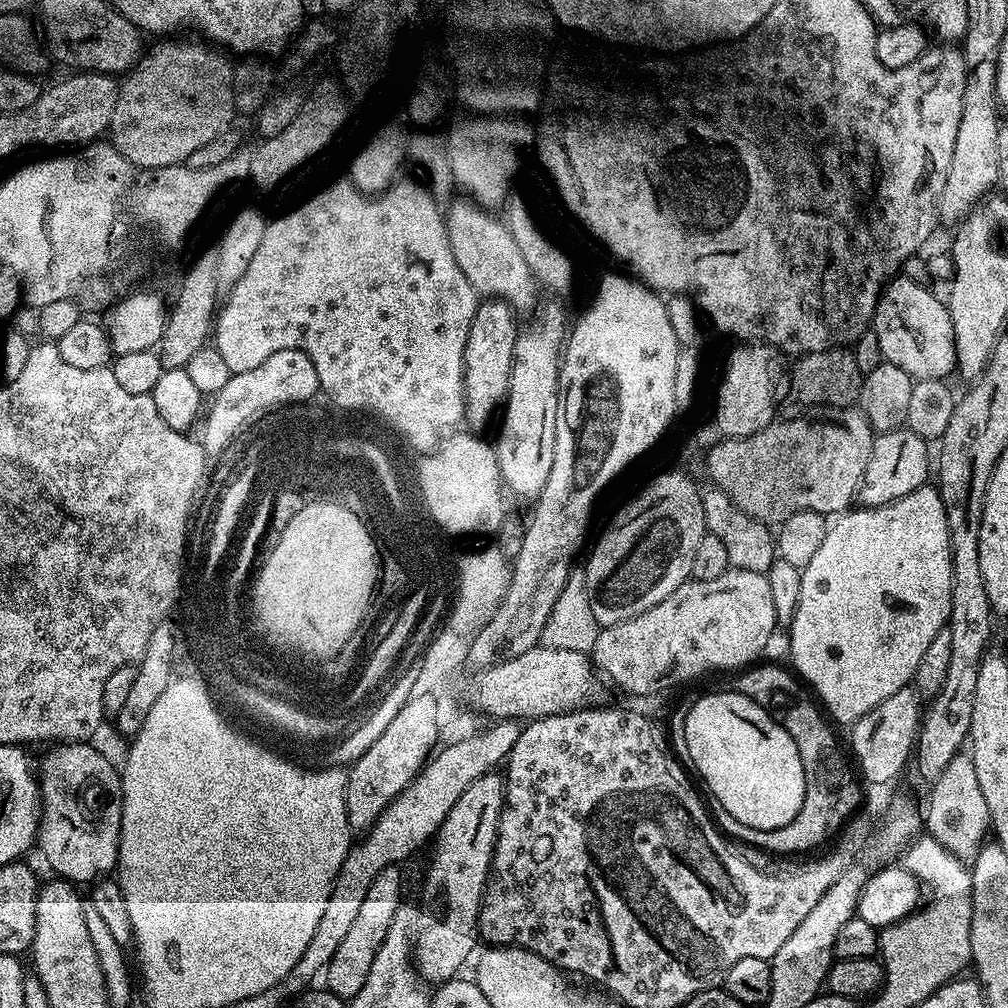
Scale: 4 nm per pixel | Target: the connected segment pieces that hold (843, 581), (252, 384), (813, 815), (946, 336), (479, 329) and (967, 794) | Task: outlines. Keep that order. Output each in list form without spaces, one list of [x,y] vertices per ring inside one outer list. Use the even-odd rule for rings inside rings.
[[[925,486],[900,500],[895,500],[892,504],[868,506],[865,509],[865,512],[849,511],[846,516],[848,521],[837,532],[836,529],[829,531],[828,537],[822,544],[822,550],[818,550],[818,554],[814,556],[814,562],[810,562],[810,566],[803,569],[800,577],[800,603],[796,605],[794,617],[790,622],[792,623],[793,664],[791,667],[798,673],[801,681],[804,679],[820,695],[819,703],[837,725],[838,723],[852,724],[863,716],[871,717],[890,697],[909,687],[913,683],[911,680],[915,678],[916,672],[918,676],[921,671],[924,656],[932,649],[931,643],[946,628],[952,614],[952,587],[955,586],[952,565],[952,530],[948,524],[948,511],[944,505],[943,495],[937,489],[935,492],[932,486]]]
[[[278,350],[278,354],[270,354],[270,358],[262,362],[262,366],[232,373],[230,382],[226,382],[226,386],[222,386],[222,390],[218,390],[207,405],[206,415],[202,420],[205,453],[209,457],[219,457],[257,418],[281,406],[303,405],[319,392],[318,370],[314,370],[314,362],[310,362],[310,358],[302,350]]]
[[[808,702],[798,704],[782,718],[784,727],[794,738],[795,745],[798,746],[799,756],[804,762],[805,769],[814,768],[812,769],[812,783],[802,810],[794,822],[774,830],[758,830],[750,826],[742,826],[742,822],[738,822],[734,814],[723,810],[717,811],[714,816],[717,825],[733,841],[741,840],[744,844],[753,844],[754,847],[761,848],[764,852],[777,852],[780,856],[788,856],[791,852],[808,852],[837,831],[838,834],[861,807],[863,803],[861,781],[855,767],[853,763],[851,766],[842,752],[832,730],[833,725],[825,716],[823,709],[813,704]]]
[[[907,274],[897,275],[895,278],[887,281],[883,285],[882,291],[880,293],[880,301],[876,304],[876,315],[873,316],[870,325],[871,331],[878,334],[878,342],[882,346],[882,354],[884,355],[885,361],[894,366],[898,366],[902,370],[906,370],[906,374],[912,376],[913,381],[920,380],[944,380],[948,378],[952,372],[955,373],[958,368],[958,355],[957,355],[957,333],[955,330],[955,324],[952,321],[952,313],[948,311],[947,303],[943,299],[939,300],[930,289],[927,288],[927,283],[921,282],[919,280],[911,280]]]
[[[484,298],[477,303],[474,322],[470,322],[470,334],[466,338],[464,351],[464,419],[473,429],[482,427],[491,418],[492,411],[494,416],[504,393],[508,391],[518,331],[518,323],[512,315],[513,309],[504,301]]]
[[[966,752],[956,755],[932,788],[928,812],[926,808],[924,816],[925,827],[932,829],[931,835],[957,857],[965,862],[974,860],[977,850],[987,839],[986,832],[989,833],[992,821],[971,755]]]

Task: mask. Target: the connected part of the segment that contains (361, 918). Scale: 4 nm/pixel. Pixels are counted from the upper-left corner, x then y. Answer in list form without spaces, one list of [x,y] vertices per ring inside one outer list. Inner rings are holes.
[[[393,866],[377,874],[368,890],[368,897],[362,902],[362,910],[358,910],[358,918],[354,918],[354,926],[350,926],[350,934],[342,938],[342,946],[338,946],[334,958],[327,966],[327,991],[333,992],[345,1002],[356,996],[362,986],[366,986],[366,978],[370,974],[370,968],[374,966],[374,958],[382,942],[386,942],[386,934],[390,930],[390,924],[394,922],[394,914],[402,906],[400,871],[399,867]]]

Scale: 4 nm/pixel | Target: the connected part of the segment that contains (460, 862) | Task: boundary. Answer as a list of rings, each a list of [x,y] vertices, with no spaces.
[[[496,770],[487,772],[482,778],[478,778],[478,782],[474,782],[469,786],[462,794],[462,798],[453,806],[447,820],[444,822],[443,828],[441,828],[438,833],[440,845],[437,846],[436,853],[432,856],[432,865],[428,868],[428,881],[424,884],[424,892],[432,899],[433,906],[440,911],[440,917],[438,917],[437,920],[430,921],[429,924],[425,926],[424,933],[422,933],[421,936],[419,933],[418,939],[414,944],[414,963],[425,981],[431,982],[431,980],[436,980],[435,982],[443,982],[453,979],[453,977],[459,973],[456,971],[467,962],[468,955],[476,948],[476,940],[478,941],[478,933],[480,931],[480,908],[485,900],[486,889],[490,883],[493,857],[496,855],[496,843],[500,839],[500,821],[504,818],[504,806],[506,803],[506,780],[503,780],[498,773],[499,771]]]

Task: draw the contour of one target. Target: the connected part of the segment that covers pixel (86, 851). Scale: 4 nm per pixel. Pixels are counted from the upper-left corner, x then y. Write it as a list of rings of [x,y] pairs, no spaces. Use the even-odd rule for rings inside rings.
[[[74,742],[67,748],[68,752],[63,757],[52,757],[44,764],[42,770],[42,815],[40,818],[40,831],[38,833],[38,849],[44,855],[44,860],[56,871],[57,877],[71,882],[73,885],[88,884],[99,876],[104,876],[108,871],[117,867],[120,858],[120,802],[122,799],[122,784],[119,779],[112,777],[112,768],[108,760],[100,752],[92,749],[88,742]],[[91,784],[100,784],[104,793],[101,794],[100,808],[84,808],[84,796],[80,791]]]

